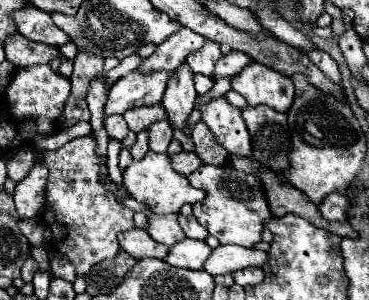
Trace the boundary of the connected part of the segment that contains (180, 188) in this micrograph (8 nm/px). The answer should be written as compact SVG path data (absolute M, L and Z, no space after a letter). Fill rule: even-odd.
M148 150L142 160L132 160L132 164L124 170L124 186L128 188L130 196L148 204L156 214L174 214L184 204L196 204L204 198L204 190L194 188L186 176L172 170L172 160L168 154L156 154L152 150Z

